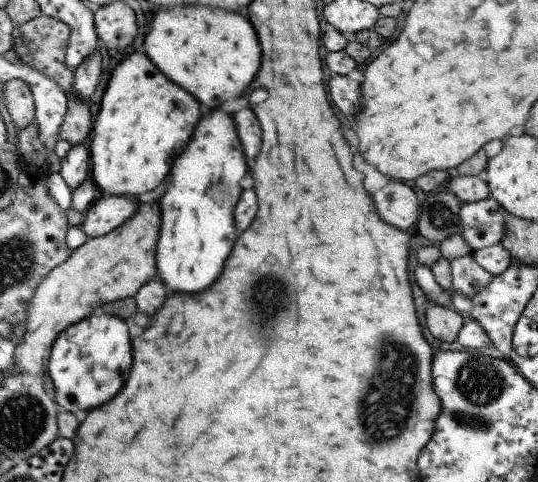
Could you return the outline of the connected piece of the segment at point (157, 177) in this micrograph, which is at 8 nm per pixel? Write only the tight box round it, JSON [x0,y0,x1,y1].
[90,53,201,199]

